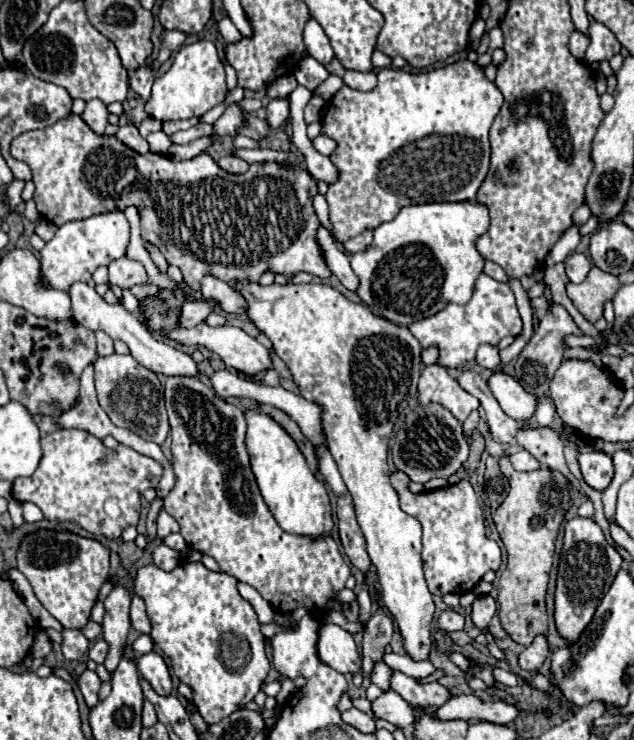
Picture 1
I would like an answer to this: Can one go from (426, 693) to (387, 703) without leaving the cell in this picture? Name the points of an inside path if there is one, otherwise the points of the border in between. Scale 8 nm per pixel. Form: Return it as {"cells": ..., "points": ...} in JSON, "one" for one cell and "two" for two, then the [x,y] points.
{"cells":"two","points":[[390,689],[398,692],[410,704],[426,706],[429,711]]}

